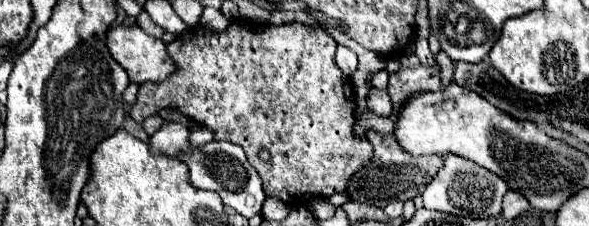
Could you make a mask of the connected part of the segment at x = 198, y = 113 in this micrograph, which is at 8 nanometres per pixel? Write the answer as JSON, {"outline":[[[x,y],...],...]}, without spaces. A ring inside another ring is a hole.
{"outline":[[[235,19],[225,31],[211,31],[203,25],[187,29],[167,45],[169,55],[179,63],[177,75],[161,83],[139,85],[137,103],[131,107],[131,117],[141,123],[159,109],[177,107],[197,123],[213,129],[215,139],[227,139],[241,145],[249,163],[257,169],[267,197],[277,197],[285,203],[307,203],[317,197],[331,197],[345,191],[351,177],[373,159],[373,147],[365,137],[355,135],[355,97],[347,75],[335,63],[337,43],[319,27],[299,21],[285,25],[255,25]],[[267,149],[271,159],[263,161],[259,151]]]}

